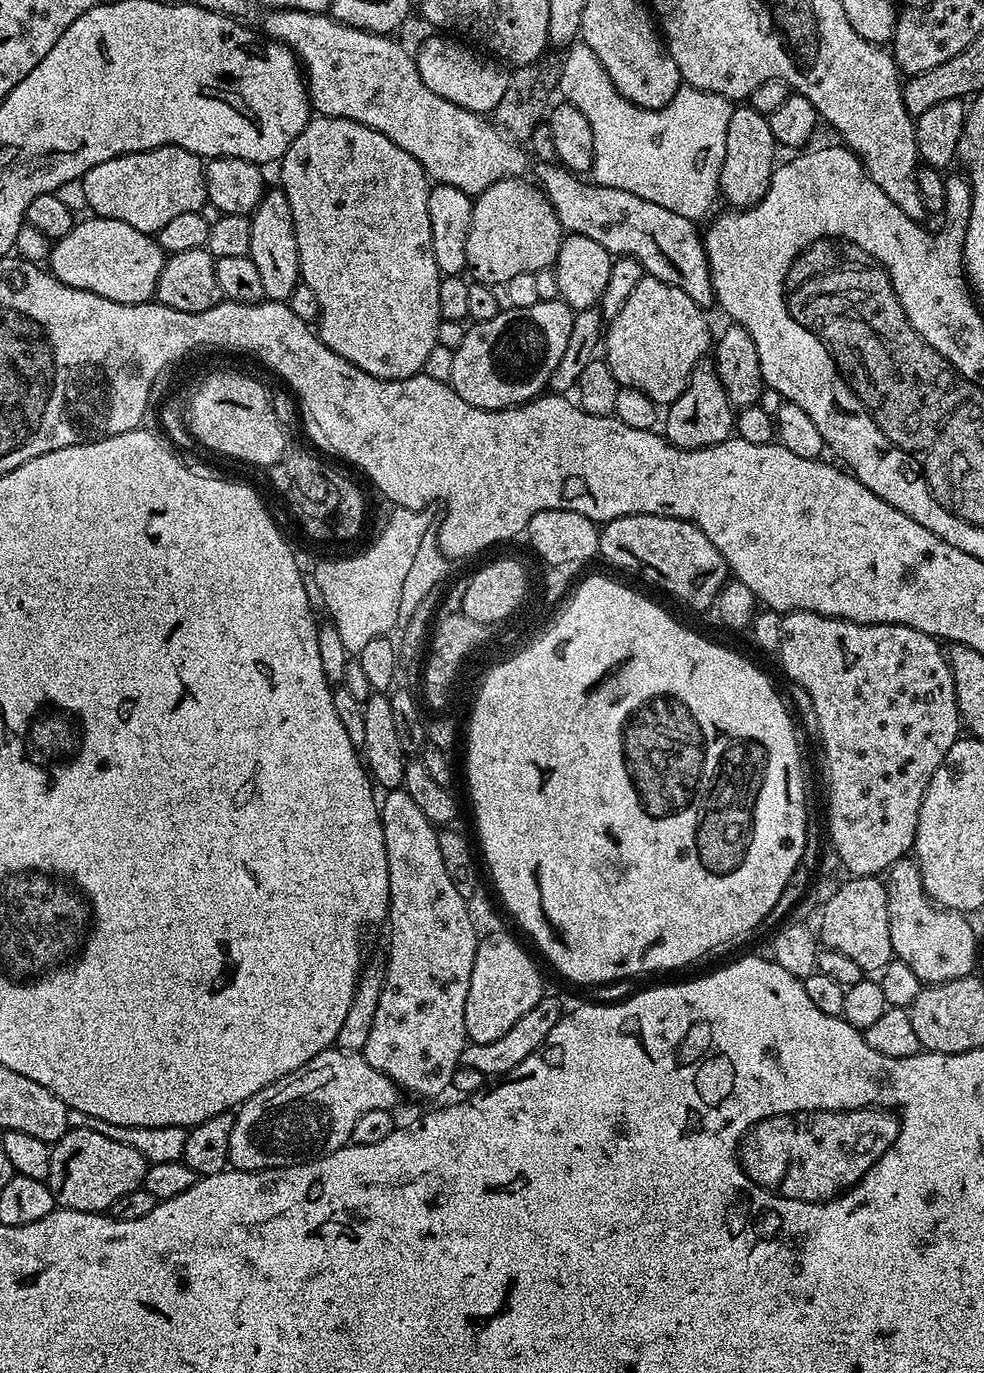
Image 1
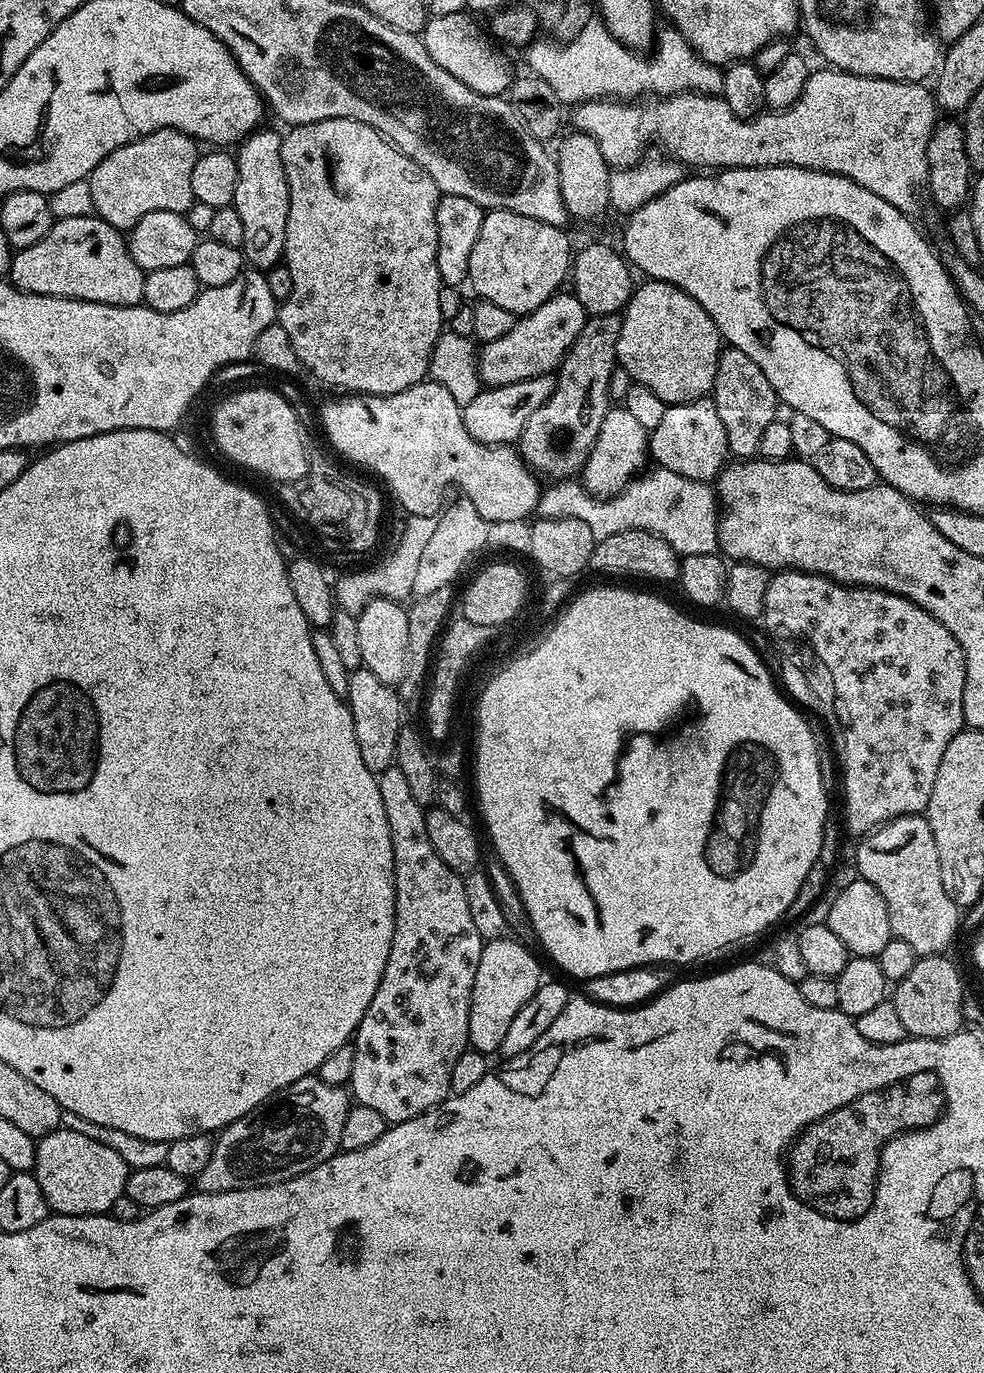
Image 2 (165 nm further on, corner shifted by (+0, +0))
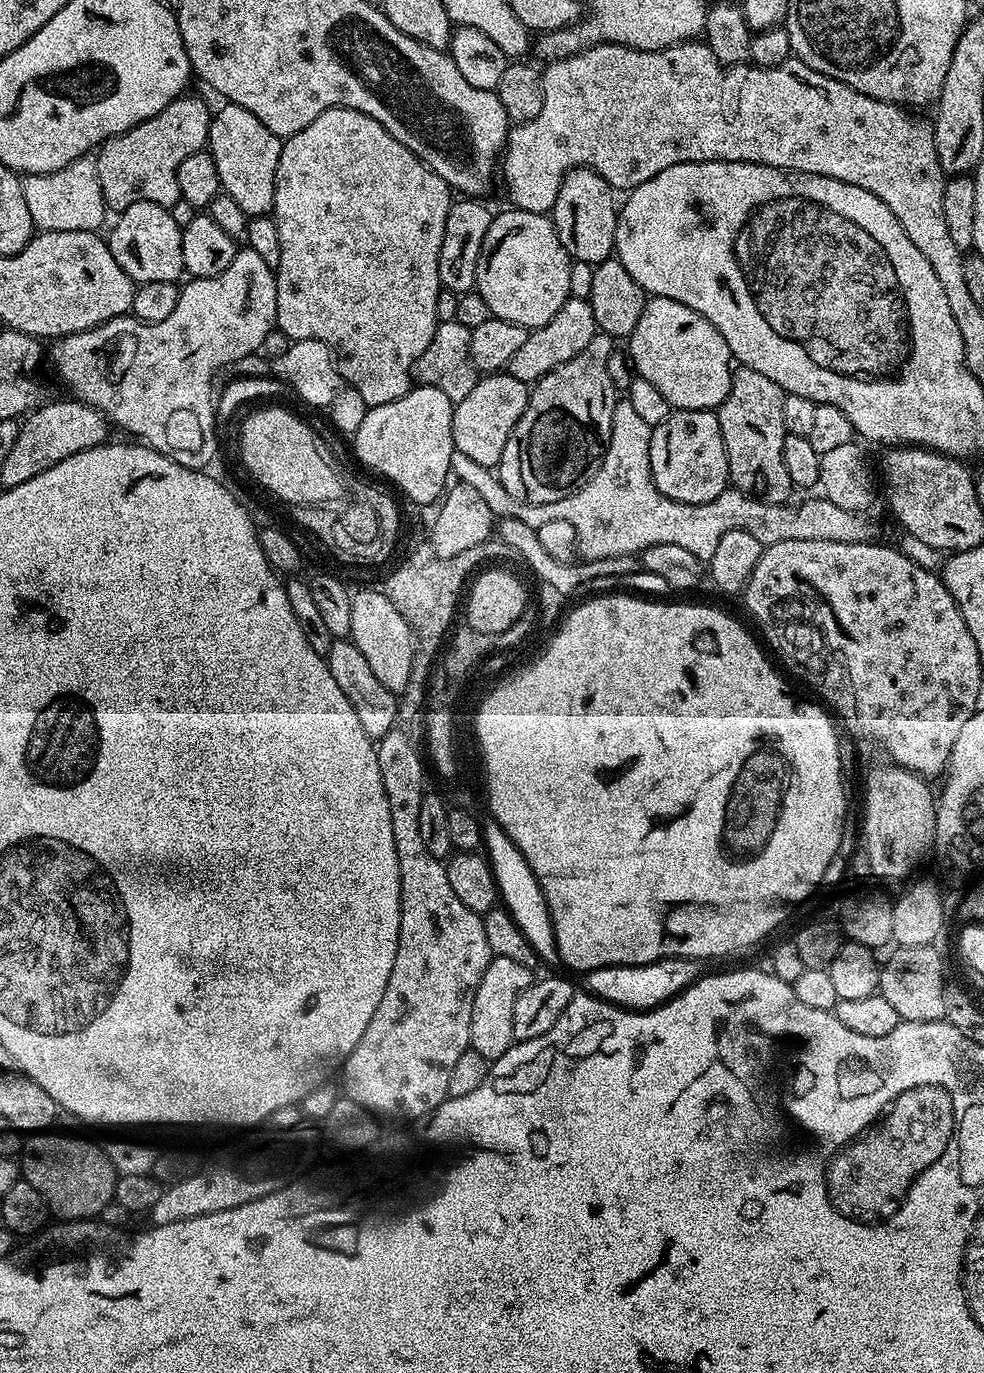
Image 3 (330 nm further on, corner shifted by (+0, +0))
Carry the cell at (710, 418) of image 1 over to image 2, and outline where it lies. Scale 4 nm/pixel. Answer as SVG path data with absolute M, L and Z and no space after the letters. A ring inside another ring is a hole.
M711 395L700 400L674 404L662 414L662 422L650 430L648 450L651 459L659 467L674 470L674 474L682 474L682 478L712 482L719 477L721 470L730 460L726 426L722 426L722 418L718 415L718 406Z

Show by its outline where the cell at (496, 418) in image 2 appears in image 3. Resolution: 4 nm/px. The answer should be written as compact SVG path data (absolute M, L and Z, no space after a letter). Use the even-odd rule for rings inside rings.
M507 372L489 373L479 377L469 394L453 407L451 432L455 451L469 455L479 465L497 467L509 434L528 405L529 391L529 385Z

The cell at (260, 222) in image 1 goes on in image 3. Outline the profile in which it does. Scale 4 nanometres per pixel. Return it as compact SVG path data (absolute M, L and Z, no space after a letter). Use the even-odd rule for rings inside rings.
M221 103L220 109L212 112L212 124L208 127L207 151L212 153L214 166L218 166L220 175L220 187L223 195L234 198L238 206L248 217L266 216L271 213L272 203L274 202L274 186L276 185L276 175L278 174L278 158L282 154L284 140L275 136L250 110L242 110L242 106L237 104Z

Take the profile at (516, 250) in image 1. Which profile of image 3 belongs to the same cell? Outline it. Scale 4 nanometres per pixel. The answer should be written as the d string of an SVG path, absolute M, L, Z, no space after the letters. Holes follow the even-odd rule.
M509 207L507 211L497 211L490 222L490 230L486 230L482 254L478 254L475 291L482 294L482 299L486 306L490 306L495 319L514 322L529 330L541 328L546 326L546 322L550 322L550 318L554 318L554 314L558 314L558 310L562 310L564 303L573 295L574 261L562 246L556 228L545 213L527 212L514 207Z

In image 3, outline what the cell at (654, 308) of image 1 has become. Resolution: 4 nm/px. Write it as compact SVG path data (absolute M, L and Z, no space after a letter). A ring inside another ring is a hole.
M653 296L645 299L642 318L638 318L638 326L634 326L626 344L635 375L652 383L673 409L715 410L726 394L730 394L734 361L730 346L726 346L726 338L722 338L722 334L718 334L718 330L706 318L702 318L702 314L690 310L690 306L682 306L682 302L674 302L674 298Z

